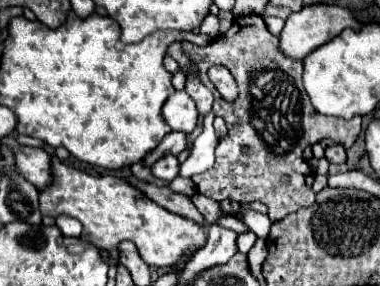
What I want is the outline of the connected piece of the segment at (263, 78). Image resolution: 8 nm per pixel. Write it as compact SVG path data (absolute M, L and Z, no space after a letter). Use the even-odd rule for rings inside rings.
M261 16L235 18L233 26L207 46L175 41L167 52L179 62L185 74L197 69L197 76L215 94L213 112L223 116L229 130L217 146L215 166L193 176L197 192L215 202L225 198L241 204L259 200L269 206L269 218L273 222L283 220L299 208L311 206L315 202L315 192L311 190L313 180L303 150L323 138L337 140L345 144L345 148L351 148L361 134L361 118L339 120L315 112L307 92L303 92L303 60L289 58L279 50L279 36L267 30ZM217 64L225 66L237 80L239 96L233 102L219 98L219 92L213 90L207 78L207 70ZM283 176L289 176L289 182L283 182Z

